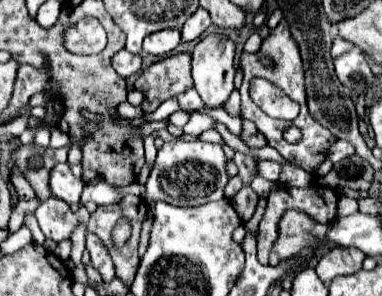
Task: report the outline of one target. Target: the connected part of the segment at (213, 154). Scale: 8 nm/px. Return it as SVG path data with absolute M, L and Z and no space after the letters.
M169 142L157 152L155 166L147 180L149 202L169 202L173 206L201 206L223 198L223 190L229 182L225 172L227 158L221 144L213 142Z

